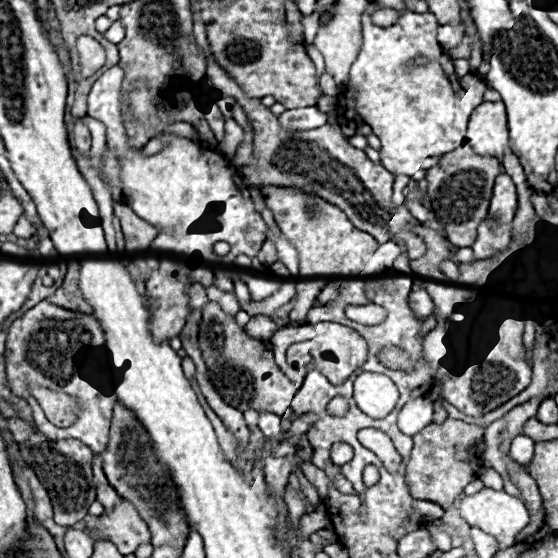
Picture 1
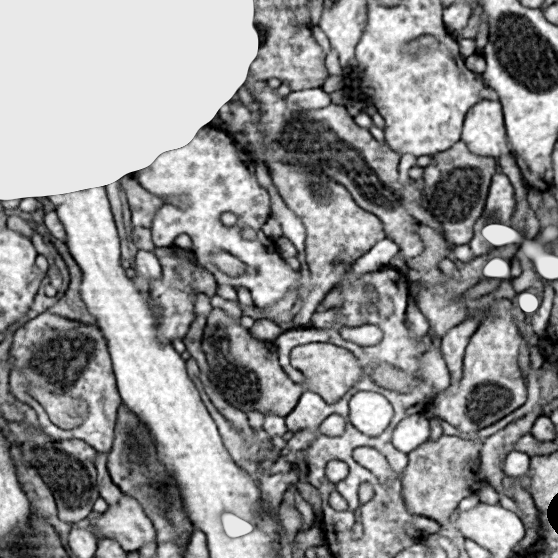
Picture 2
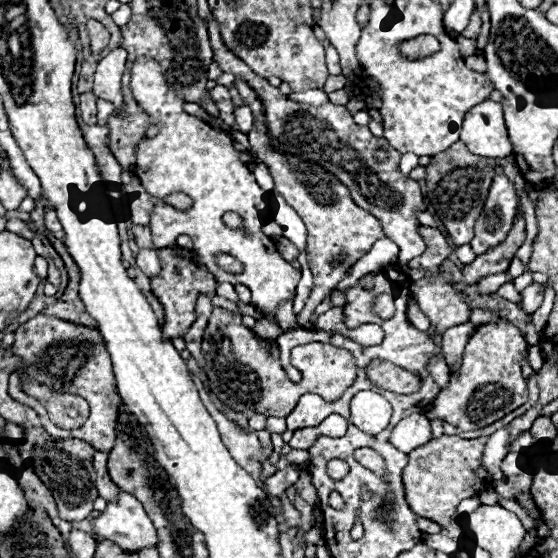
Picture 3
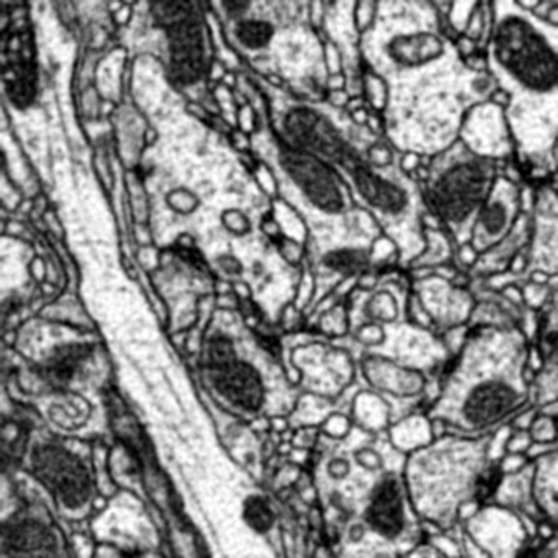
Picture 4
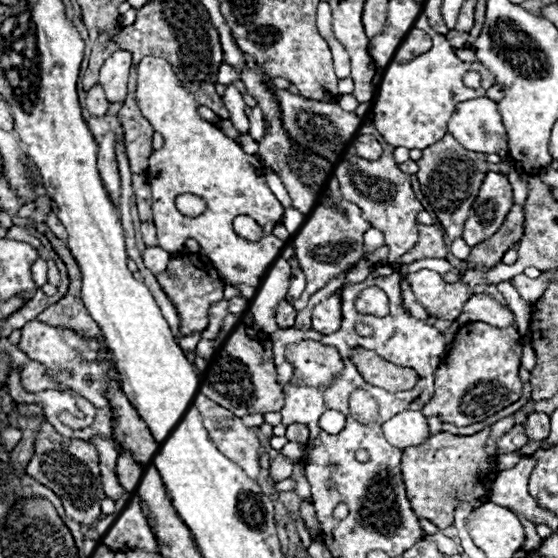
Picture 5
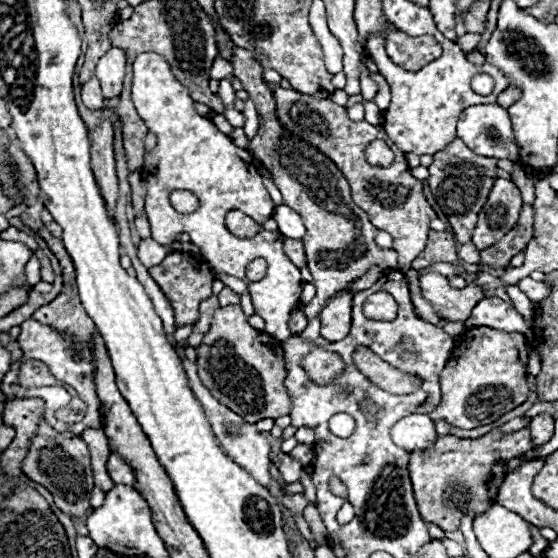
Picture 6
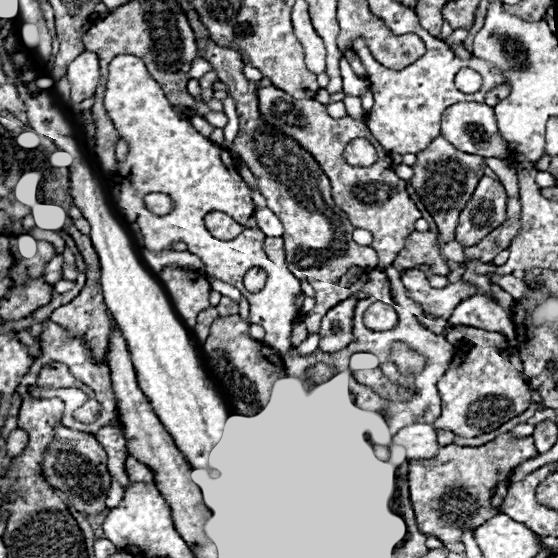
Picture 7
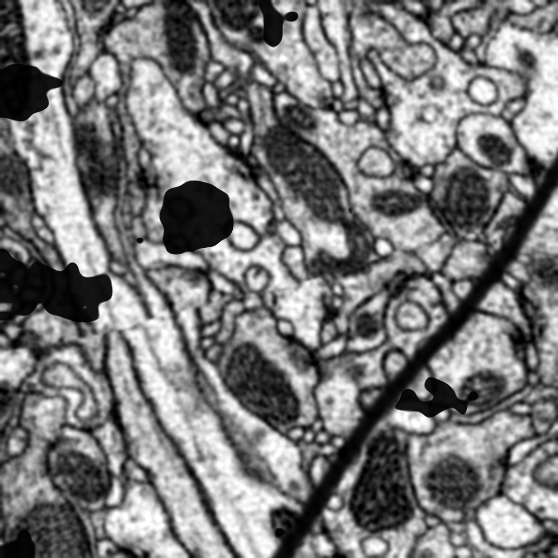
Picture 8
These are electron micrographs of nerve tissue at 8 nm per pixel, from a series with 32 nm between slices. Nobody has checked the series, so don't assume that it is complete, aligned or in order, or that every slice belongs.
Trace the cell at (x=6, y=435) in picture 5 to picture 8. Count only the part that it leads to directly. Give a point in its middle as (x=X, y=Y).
(x=18, y=442)

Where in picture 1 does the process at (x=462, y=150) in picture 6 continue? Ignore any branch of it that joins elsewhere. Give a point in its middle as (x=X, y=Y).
(x=460, y=189)

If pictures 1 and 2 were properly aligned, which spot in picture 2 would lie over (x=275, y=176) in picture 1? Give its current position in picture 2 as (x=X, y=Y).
(x=280, y=154)

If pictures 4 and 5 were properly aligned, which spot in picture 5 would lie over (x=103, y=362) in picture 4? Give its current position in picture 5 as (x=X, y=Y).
(x=109, y=365)

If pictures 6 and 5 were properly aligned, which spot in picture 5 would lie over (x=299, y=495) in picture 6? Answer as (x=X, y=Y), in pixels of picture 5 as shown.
(x=292, y=491)

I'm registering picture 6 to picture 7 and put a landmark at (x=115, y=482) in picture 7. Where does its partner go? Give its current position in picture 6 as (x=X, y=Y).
(x=97, y=481)

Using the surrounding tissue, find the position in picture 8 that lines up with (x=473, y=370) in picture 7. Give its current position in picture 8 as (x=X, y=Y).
(x=465, y=346)

